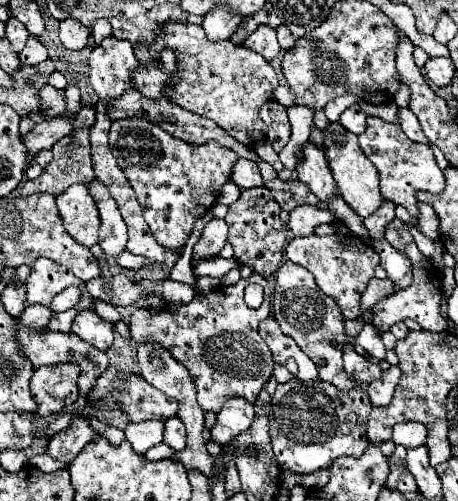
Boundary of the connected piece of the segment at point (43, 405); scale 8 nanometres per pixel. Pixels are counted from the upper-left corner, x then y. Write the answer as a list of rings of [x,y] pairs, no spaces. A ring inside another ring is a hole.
[[[54,364],[40,366],[34,370],[30,380],[30,390],[38,402],[38,414],[50,416],[60,412],[64,406],[70,406],[78,398],[78,366],[74,364]]]

